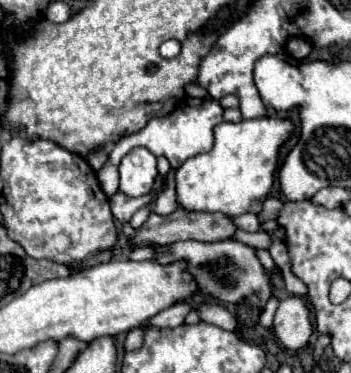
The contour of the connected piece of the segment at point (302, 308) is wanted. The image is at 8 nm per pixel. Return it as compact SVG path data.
M300 296L284 298L274 316L274 336L288 350L300 350L306 348L312 332L314 326L306 300Z

